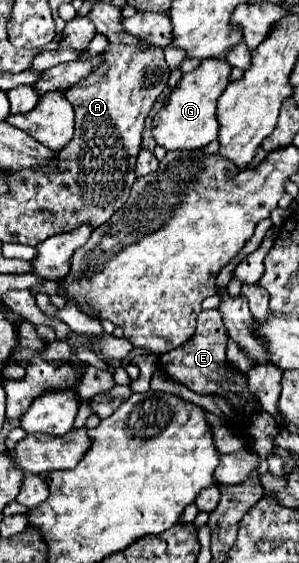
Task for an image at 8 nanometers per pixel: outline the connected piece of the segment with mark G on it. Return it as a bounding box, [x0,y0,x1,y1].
[153,59,233,151]

